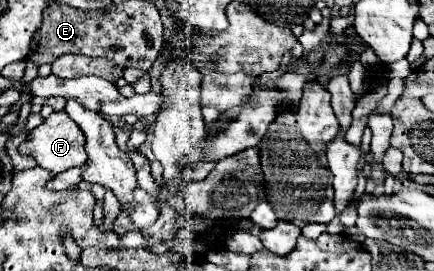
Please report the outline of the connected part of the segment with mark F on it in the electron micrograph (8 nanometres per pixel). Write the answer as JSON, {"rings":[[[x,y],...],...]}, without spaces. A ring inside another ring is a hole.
{"rings":[[[65,111],[51,113],[37,129],[29,133],[29,141],[21,145],[21,153],[29,155],[37,161],[39,167],[51,171],[51,173],[61,173],[71,167],[83,167],[87,163],[87,153],[85,153],[85,135],[77,127],[77,123],[65,115]]]}

